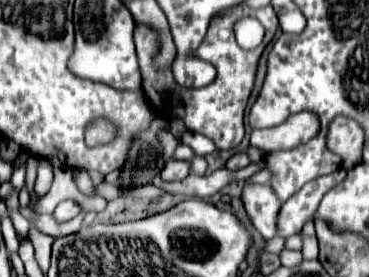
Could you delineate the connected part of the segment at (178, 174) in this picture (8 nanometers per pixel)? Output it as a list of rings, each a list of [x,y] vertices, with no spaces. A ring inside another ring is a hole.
[[[170,159],[166,167],[162,169],[162,181],[182,181],[190,173],[190,163],[188,161],[176,161]]]

